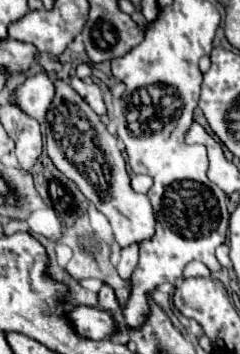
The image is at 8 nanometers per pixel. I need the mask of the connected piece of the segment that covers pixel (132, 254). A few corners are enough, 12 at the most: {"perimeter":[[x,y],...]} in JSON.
{"perimeter":[[129,245],[121,249],[121,259],[117,273],[121,279],[129,281],[137,257],[139,247]]}

